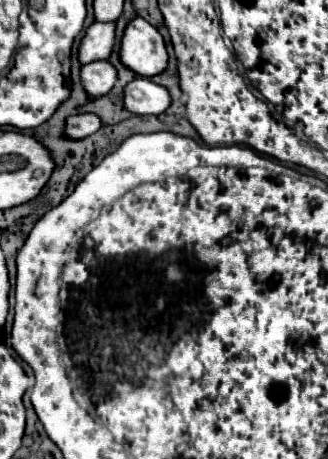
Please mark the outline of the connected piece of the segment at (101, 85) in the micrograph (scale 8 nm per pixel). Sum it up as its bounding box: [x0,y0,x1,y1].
[82,61,116,97]

